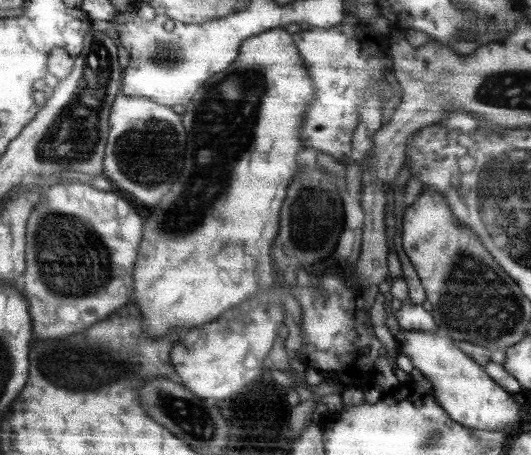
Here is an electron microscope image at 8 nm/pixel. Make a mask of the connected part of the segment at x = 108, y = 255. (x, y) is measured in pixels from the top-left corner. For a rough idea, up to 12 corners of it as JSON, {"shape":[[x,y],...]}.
{"shape":[[89,182],[46,188],[20,284],[37,340],[132,300],[143,220]]}

